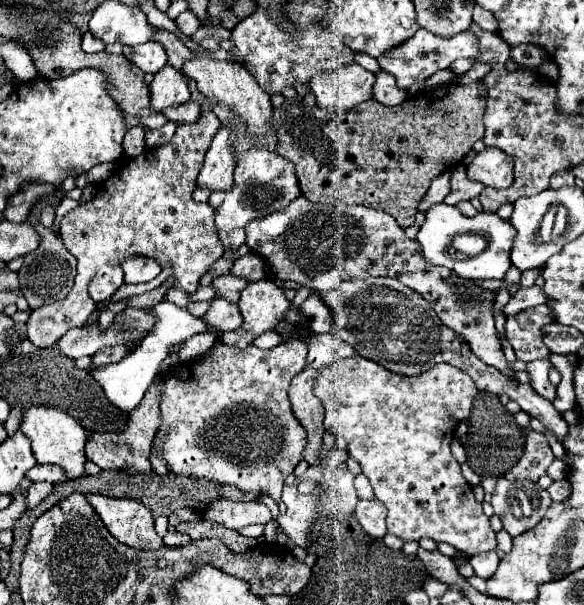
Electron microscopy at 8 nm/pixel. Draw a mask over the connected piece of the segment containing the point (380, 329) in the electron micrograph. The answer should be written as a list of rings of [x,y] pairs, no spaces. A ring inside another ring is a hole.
[[[378,278],[378,284],[372,286],[366,286],[358,280],[346,280],[340,284],[340,288],[320,292],[318,296],[334,312],[334,334],[350,344],[356,354],[404,376],[422,374],[428,370],[428,366],[440,362],[452,364],[466,372],[474,380],[478,390],[486,390],[498,396],[508,394],[510,400],[516,400],[524,412],[538,418],[546,426],[546,430],[550,430],[560,442],[564,442],[564,438],[568,436],[568,422],[554,408],[554,404],[542,398],[530,384],[516,384],[508,380],[500,370],[484,364],[470,350],[466,340],[460,340],[460,336],[456,336],[456,332],[450,330],[450,340],[442,340],[444,324],[438,314],[428,308],[428,300],[424,300],[418,292],[406,288],[400,280]]]

